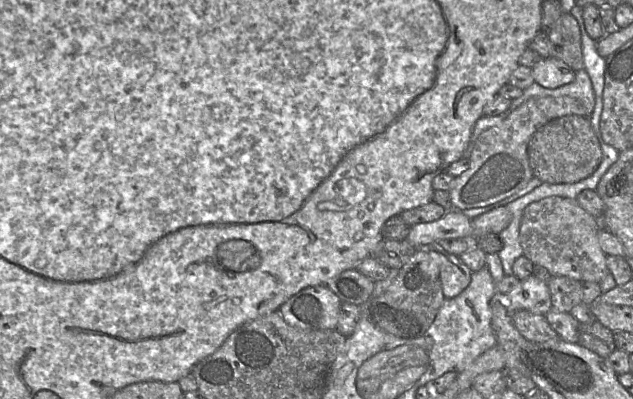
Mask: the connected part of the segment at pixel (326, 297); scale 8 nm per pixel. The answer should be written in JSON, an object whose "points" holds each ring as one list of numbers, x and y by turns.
{"points":[[327,286,307,287,283,303,279,313,285,322,303,330,335,330,342,302]]}

